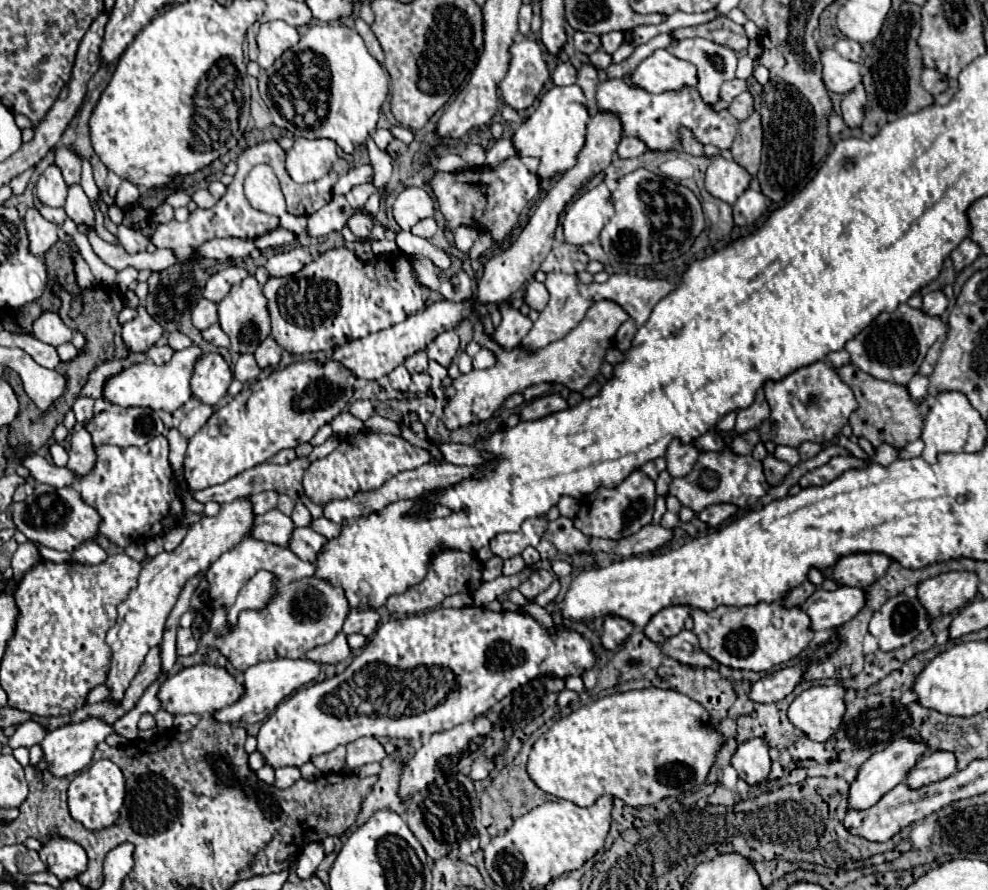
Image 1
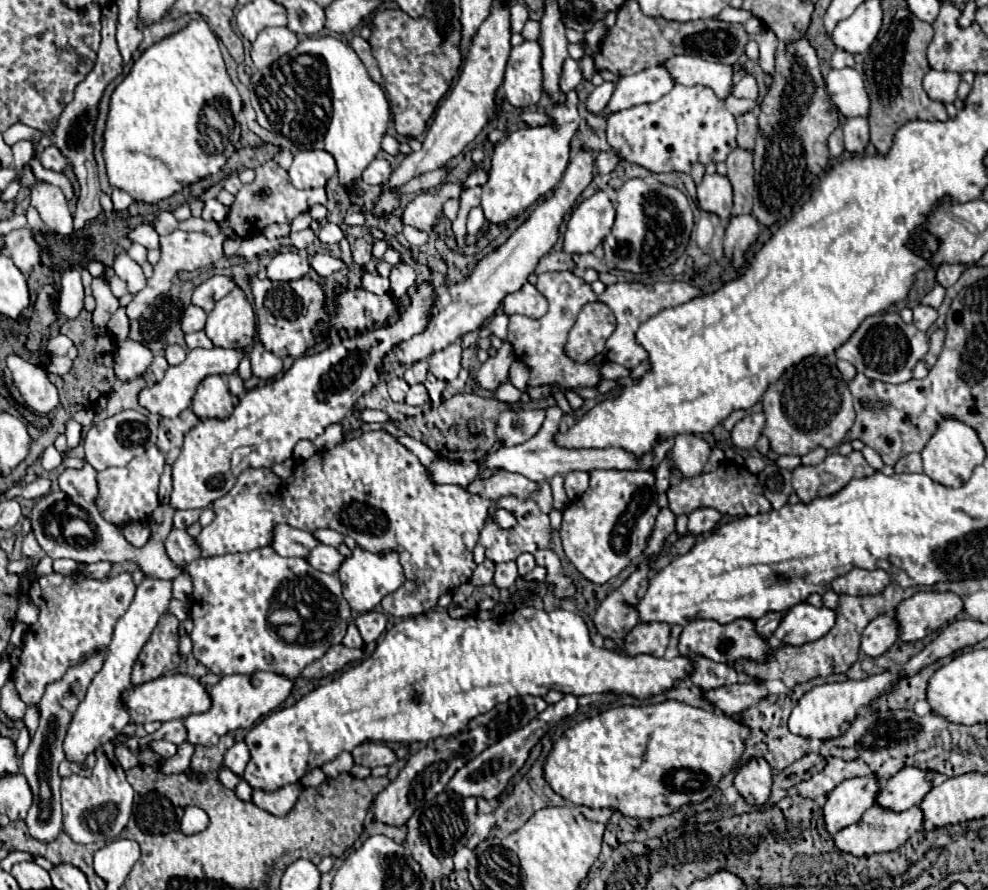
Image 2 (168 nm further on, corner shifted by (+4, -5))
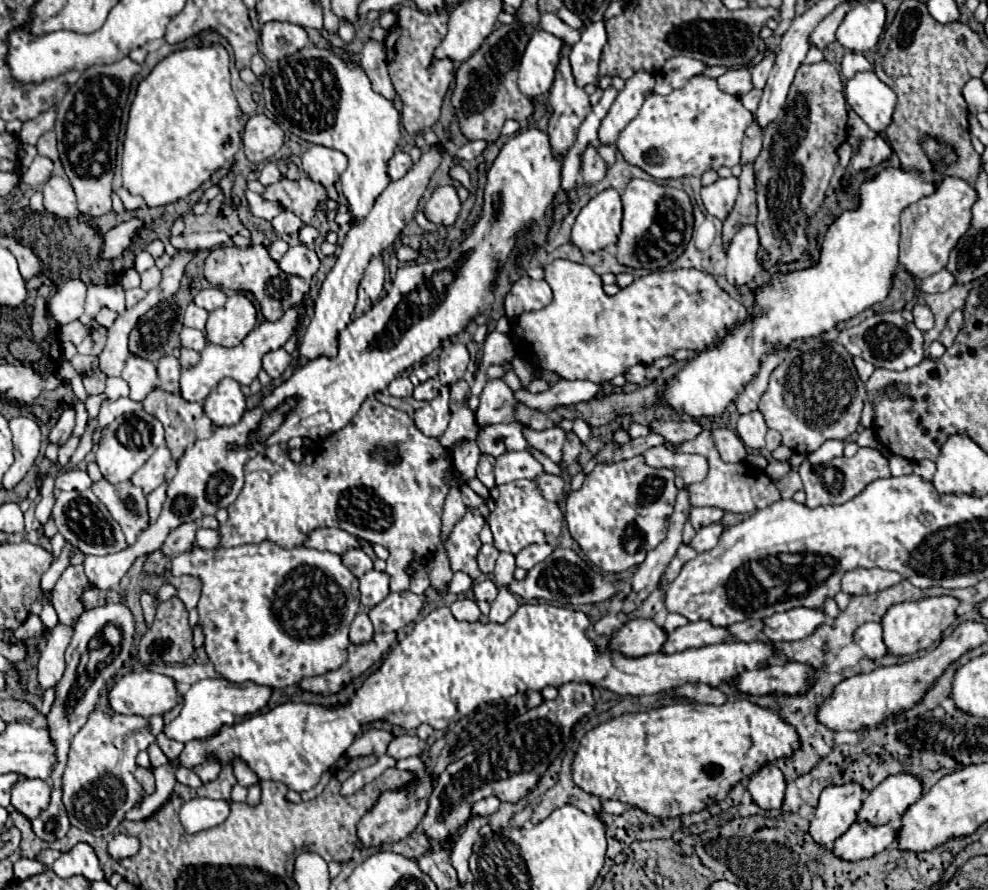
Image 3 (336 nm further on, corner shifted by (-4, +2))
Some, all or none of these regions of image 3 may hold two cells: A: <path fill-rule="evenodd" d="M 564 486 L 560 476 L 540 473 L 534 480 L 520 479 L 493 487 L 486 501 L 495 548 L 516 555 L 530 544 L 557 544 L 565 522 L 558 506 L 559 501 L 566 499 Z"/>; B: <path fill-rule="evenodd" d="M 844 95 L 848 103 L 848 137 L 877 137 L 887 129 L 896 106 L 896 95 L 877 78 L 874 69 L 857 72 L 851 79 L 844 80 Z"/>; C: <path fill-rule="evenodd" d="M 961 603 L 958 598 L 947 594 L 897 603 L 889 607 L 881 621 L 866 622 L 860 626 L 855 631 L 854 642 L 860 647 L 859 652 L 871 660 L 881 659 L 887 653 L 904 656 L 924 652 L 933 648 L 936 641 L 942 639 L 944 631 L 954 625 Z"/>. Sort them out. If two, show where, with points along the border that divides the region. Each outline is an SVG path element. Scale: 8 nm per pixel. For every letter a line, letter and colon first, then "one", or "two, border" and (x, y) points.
A: two, border (534, 480), (535, 486), (546, 499), (557, 502)
B: two, border (848, 107), (863, 121), (878, 134)
C: two, border (880, 621), (882, 640), (888, 652)

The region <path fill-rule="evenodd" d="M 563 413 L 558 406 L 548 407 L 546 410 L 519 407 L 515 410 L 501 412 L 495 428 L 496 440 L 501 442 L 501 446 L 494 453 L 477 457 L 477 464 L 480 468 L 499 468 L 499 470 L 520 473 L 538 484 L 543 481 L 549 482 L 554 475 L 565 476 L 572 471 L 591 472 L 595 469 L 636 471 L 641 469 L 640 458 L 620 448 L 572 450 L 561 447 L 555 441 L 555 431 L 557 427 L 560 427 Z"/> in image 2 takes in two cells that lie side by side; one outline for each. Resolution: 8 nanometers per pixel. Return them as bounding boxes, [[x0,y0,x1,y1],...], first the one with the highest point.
[[477,406,641,484],[495,407,545,446]]

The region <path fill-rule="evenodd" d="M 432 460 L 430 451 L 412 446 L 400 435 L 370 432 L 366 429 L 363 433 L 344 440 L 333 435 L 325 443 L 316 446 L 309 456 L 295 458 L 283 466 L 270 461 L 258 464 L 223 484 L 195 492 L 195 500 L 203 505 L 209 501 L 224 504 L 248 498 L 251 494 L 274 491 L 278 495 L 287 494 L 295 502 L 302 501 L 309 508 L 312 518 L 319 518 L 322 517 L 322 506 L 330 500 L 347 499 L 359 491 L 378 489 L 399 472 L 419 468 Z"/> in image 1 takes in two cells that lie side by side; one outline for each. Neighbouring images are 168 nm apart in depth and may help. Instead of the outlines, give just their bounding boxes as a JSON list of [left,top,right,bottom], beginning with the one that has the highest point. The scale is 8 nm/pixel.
[[302,429,432,507],[195,435,341,518]]

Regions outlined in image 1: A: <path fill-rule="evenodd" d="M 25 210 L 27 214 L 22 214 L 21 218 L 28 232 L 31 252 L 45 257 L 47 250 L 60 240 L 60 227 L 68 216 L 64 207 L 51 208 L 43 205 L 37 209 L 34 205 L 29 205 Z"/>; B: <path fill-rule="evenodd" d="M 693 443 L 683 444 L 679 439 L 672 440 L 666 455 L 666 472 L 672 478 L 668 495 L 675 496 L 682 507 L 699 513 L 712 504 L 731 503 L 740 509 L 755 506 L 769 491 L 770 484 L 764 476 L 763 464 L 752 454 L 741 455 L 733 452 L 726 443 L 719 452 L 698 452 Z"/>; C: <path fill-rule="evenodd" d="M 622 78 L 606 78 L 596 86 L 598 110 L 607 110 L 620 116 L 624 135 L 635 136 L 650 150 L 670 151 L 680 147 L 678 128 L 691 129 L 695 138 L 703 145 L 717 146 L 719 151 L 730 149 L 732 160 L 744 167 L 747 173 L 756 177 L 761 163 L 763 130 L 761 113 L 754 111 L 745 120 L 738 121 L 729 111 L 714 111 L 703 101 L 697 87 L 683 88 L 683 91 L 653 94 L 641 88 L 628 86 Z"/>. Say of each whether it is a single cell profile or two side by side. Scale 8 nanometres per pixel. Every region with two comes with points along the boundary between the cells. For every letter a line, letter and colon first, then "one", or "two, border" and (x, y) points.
A: two, border (38, 209), (46, 219), (53, 221), (59, 227)
B: two, border (699, 453), (692, 467), (685, 475), (672, 478)
C: two, border (738, 121), (735, 135), (730, 148)

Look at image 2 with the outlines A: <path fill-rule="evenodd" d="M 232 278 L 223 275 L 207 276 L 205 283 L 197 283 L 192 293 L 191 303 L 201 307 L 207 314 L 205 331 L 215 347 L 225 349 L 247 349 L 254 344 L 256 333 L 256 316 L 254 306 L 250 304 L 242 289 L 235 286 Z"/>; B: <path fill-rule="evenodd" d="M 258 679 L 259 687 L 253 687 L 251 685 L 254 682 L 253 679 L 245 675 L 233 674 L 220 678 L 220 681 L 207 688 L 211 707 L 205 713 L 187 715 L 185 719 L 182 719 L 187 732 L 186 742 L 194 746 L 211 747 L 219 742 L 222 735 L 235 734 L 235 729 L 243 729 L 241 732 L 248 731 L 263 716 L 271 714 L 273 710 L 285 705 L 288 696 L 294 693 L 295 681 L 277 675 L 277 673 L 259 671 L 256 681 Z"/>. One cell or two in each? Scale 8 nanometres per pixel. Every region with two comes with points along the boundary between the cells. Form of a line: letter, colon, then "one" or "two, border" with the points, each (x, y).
A: two, border (235, 287), (225, 294), (207, 314)
B: one

